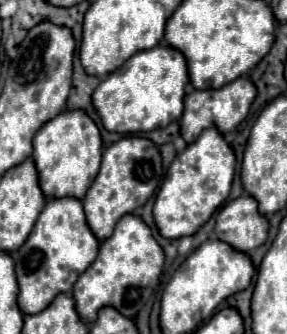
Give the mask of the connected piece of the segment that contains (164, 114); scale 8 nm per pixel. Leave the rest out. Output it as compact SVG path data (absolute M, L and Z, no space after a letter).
M160 43L152 49L138 51L122 67L102 79L92 95L94 107L108 131L142 133L158 127L168 127L182 117L184 95L190 77L186 73L186 57L178 49Z

